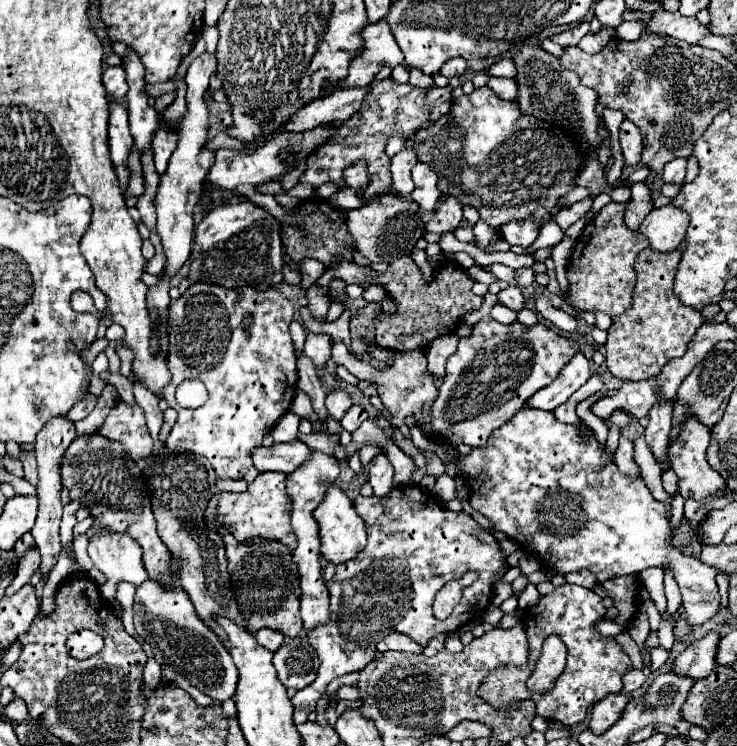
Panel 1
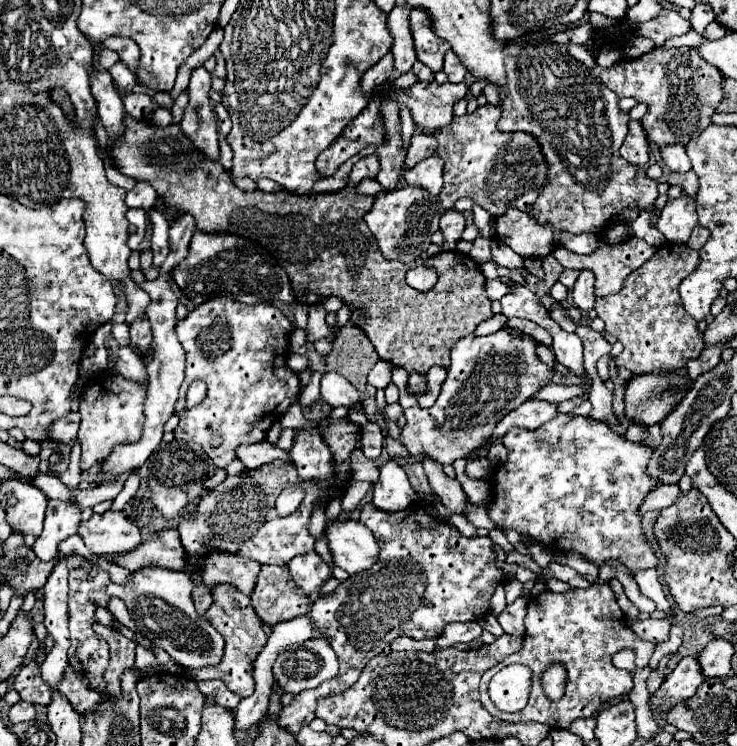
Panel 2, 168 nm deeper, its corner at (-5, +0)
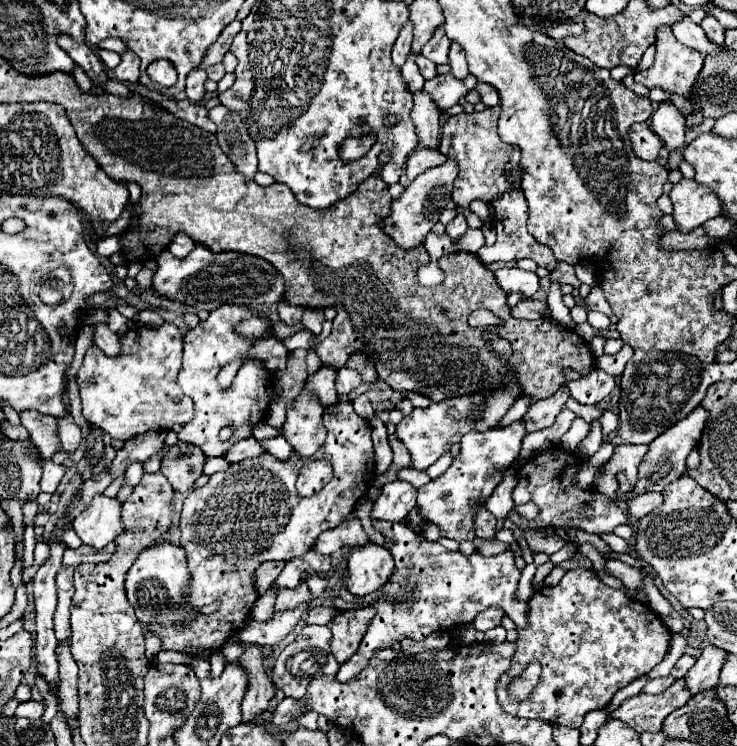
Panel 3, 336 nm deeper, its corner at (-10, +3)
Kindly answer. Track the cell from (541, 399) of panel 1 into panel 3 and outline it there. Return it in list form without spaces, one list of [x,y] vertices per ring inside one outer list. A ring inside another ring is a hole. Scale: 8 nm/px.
[[[514,422],[508,428],[492,428],[492,432],[468,432],[462,438],[462,450],[454,458],[452,466],[438,478],[430,480],[418,490],[416,508],[424,522],[436,524],[444,538],[456,542],[474,540],[474,516],[478,506],[494,492],[502,482],[508,466],[518,458],[524,438],[524,422]]]

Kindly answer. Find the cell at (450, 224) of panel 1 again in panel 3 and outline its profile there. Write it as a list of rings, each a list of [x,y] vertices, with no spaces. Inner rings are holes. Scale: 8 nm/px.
[[[458,212],[456,218],[446,226],[446,234],[448,234],[452,240],[458,240],[466,230],[468,230],[468,226],[466,226],[466,218],[464,218],[462,212]]]

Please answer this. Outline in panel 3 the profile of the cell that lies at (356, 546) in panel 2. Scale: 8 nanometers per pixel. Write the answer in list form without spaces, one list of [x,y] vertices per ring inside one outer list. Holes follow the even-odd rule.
[[[376,544],[364,548],[352,548],[348,556],[348,580],[346,590],[352,596],[366,596],[378,592],[394,572],[394,558],[390,552]]]

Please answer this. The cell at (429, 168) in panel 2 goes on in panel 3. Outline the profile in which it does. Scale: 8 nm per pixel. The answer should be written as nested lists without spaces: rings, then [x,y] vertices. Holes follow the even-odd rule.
[[[420,148],[416,150],[408,162],[406,162],[406,176],[408,180],[414,180],[418,174],[422,174],[424,170],[432,168],[432,166],[440,166],[444,164],[448,158],[444,154],[440,154],[438,150],[430,150],[430,148]]]

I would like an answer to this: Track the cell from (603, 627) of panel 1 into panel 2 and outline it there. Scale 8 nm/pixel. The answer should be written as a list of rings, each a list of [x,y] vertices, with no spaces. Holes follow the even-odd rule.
[[[647,619],[647,621],[631,621],[629,629],[643,641],[667,641],[669,623],[665,619]]]

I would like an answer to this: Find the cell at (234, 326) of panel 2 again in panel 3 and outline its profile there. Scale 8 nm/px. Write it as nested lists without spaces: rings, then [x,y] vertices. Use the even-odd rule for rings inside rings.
[[[224,304],[212,310],[208,320],[200,322],[194,330],[190,330],[184,336],[184,362],[178,372],[178,384],[182,392],[194,402],[194,418],[182,426],[182,430],[178,432],[178,440],[198,446],[206,458],[222,456],[238,440],[252,436],[254,424],[264,420],[266,410],[276,396],[274,388],[268,382],[268,370],[264,362],[254,362],[246,358],[246,350],[254,344],[254,340],[246,340],[240,334],[234,334],[234,326],[240,320],[250,318],[250,316],[254,316],[252,310],[246,310],[236,304]],[[234,358],[244,358],[244,364],[238,370],[232,388],[222,392],[218,388],[216,374],[220,372],[224,364],[228,364]],[[226,426],[230,426],[234,434],[230,440],[222,442],[218,440],[218,434]]]

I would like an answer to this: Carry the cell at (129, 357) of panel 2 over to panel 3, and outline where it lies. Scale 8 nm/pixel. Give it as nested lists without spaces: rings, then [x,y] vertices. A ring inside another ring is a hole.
[[[102,322],[94,324],[94,344],[108,356],[118,356],[120,354],[120,340],[118,340],[118,336]]]

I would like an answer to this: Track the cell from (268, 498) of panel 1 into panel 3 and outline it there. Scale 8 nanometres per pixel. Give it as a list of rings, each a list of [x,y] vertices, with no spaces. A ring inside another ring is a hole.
[[[342,400],[326,406],[323,424],[327,430],[324,446],[312,458],[304,458],[298,452],[292,452],[292,456],[284,462],[270,454],[248,458],[248,460],[230,464],[222,472],[212,474],[206,486],[192,490],[192,494],[184,500],[184,506],[180,512],[180,530],[182,530],[180,546],[186,550],[188,572],[190,572],[190,582],[188,582],[188,590],[184,592],[184,602],[186,602],[186,608],[196,610],[196,614],[186,624],[178,624],[178,626],[158,626],[158,624],[146,626],[146,630],[150,630],[154,636],[160,638],[162,650],[176,650],[192,656],[202,656],[202,658],[208,658],[212,652],[220,650],[230,636],[238,634],[246,626],[250,608],[258,598],[258,592],[254,586],[254,570],[266,560],[292,560],[308,552],[324,530],[336,528],[340,522],[346,520],[346,516],[354,510],[356,502],[374,484],[376,470],[374,470],[374,446],[370,436],[372,428],[366,420],[362,420],[354,412],[352,402]],[[310,460],[332,462],[334,478],[318,494],[310,498],[302,498],[296,492],[296,478],[304,462],[310,462]],[[214,600],[220,600],[220,610],[210,616],[202,614],[200,608],[206,604],[212,604]]]

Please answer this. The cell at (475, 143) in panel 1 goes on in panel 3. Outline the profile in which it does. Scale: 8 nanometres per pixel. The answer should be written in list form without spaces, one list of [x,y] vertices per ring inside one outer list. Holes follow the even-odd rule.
[[[494,106],[494,108],[486,108],[484,112],[450,116],[442,126],[440,152],[456,160],[460,166],[460,172],[452,190],[452,200],[458,208],[468,208],[472,200],[490,202],[512,188],[520,188],[520,180],[522,180],[520,148],[508,146],[500,140],[496,132],[500,110],[502,110],[500,106]]]

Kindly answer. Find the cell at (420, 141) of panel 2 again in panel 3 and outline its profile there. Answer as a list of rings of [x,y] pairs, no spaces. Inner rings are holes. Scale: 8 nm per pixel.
[[[414,92],[414,108],[410,112],[410,118],[416,124],[420,146],[436,148],[440,144],[440,116],[442,112],[436,108],[436,102],[432,100],[432,96],[428,96],[428,92]]]

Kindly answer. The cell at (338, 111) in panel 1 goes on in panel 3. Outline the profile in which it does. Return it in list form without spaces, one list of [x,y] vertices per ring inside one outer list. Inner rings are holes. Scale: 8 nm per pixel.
[[[408,22],[408,24],[402,28],[402,32],[400,32],[400,36],[398,36],[396,44],[394,44],[394,50],[392,50],[392,60],[394,60],[394,64],[402,66],[402,64],[406,62],[406,58],[408,58],[408,54],[410,54],[410,50],[412,50],[410,44],[412,44],[412,22]]]

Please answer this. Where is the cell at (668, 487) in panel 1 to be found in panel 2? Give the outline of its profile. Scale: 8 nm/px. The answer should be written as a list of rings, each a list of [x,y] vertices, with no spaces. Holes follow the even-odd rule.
[[[677,483],[659,485],[659,487],[655,487],[655,491],[651,491],[651,495],[647,495],[647,499],[641,505],[641,511],[645,513],[645,511],[651,511],[651,509],[665,509],[677,499],[679,493],[681,493],[681,489],[679,489]]]

